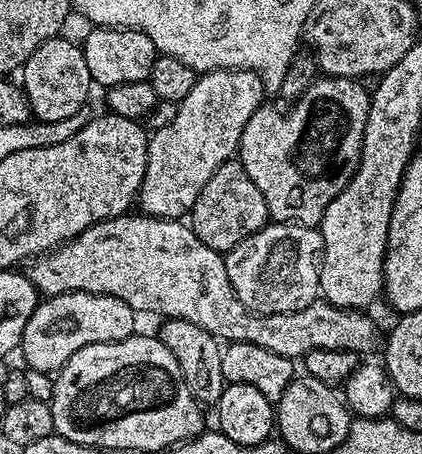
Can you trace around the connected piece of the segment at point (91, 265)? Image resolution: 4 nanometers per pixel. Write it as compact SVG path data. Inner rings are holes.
M123 215L109 217L107 221L96 223L85 229L71 241L57 245L49 253L39 253L28 265L28 276L31 283L38 288L43 298L64 295L65 293L99 293L112 295L116 299L124 299L135 314L155 313L158 319L173 319L196 323L204 327L219 342L256 343L256 347L265 347L268 351L276 351L276 355L284 355L291 359L305 358L307 353L317 349L335 349L336 351L352 351L362 355L374 341L374 325L365 317L366 313L356 309L342 309L323 299L308 303L300 311L287 313L254 313L236 295L232 283L228 279L226 258L212 247L200 243L200 239L181 220L145 215Z

